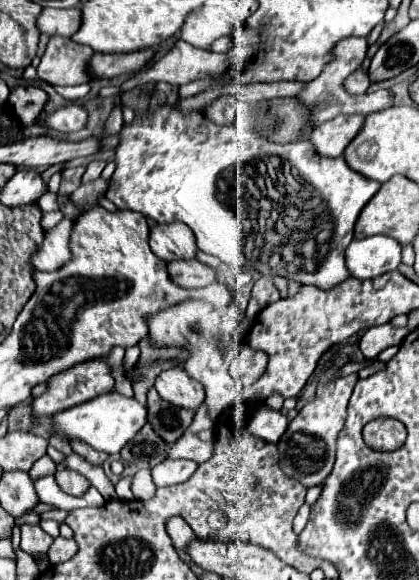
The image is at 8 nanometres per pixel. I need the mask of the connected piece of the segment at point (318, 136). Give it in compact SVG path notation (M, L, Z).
M339 115L311 131L311 143L325 157L341 157L363 127L365 115Z

